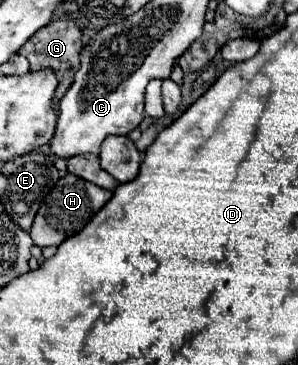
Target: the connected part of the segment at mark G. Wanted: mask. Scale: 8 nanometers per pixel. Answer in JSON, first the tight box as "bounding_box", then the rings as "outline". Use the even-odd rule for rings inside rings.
{"bounding_box":[19,19,83,109],"outline":[[[59,19],[59,21],[51,21],[49,25],[41,27],[21,49],[19,49],[19,55],[27,57],[27,61],[31,63],[31,71],[41,71],[41,69],[49,69],[57,75],[57,91],[55,91],[55,97],[53,97],[53,107],[57,109],[59,107],[59,101],[63,99],[65,91],[71,87],[73,83],[73,75],[77,73],[79,69],[79,53],[83,49],[83,43],[81,43],[81,27],[71,21],[71,19]]]}

